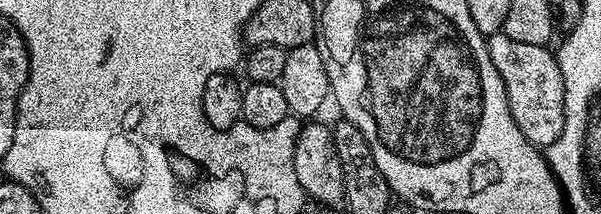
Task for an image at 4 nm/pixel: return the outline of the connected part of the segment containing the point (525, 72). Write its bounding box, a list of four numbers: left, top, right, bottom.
[487,32,564,148]

